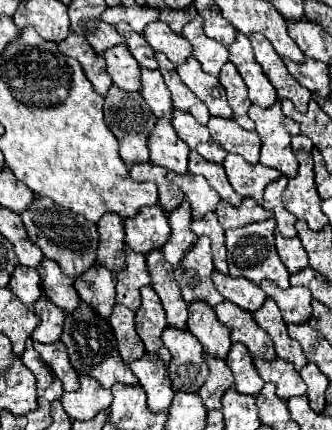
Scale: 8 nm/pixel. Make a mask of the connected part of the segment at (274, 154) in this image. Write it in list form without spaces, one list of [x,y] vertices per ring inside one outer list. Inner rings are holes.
[[[280,100],[269,109],[259,109],[257,105],[251,105],[249,117],[261,137],[259,163],[279,169],[285,177],[295,177],[297,159],[291,151],[291,137],[301,134],[300,125],[283,115]]]

